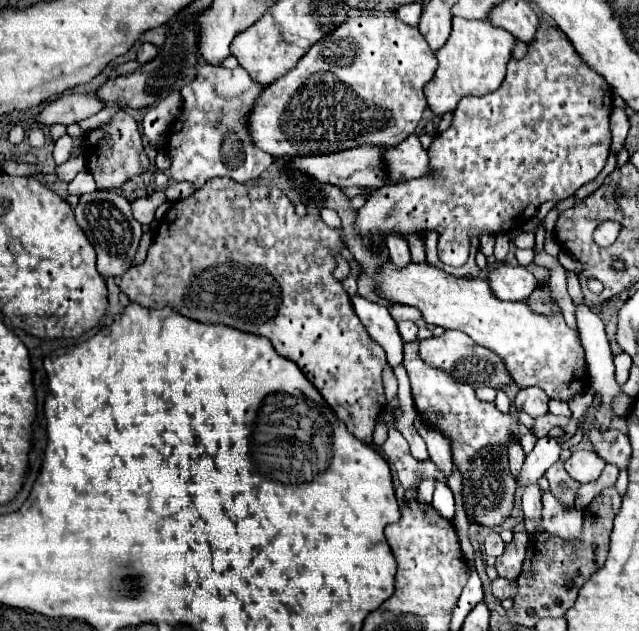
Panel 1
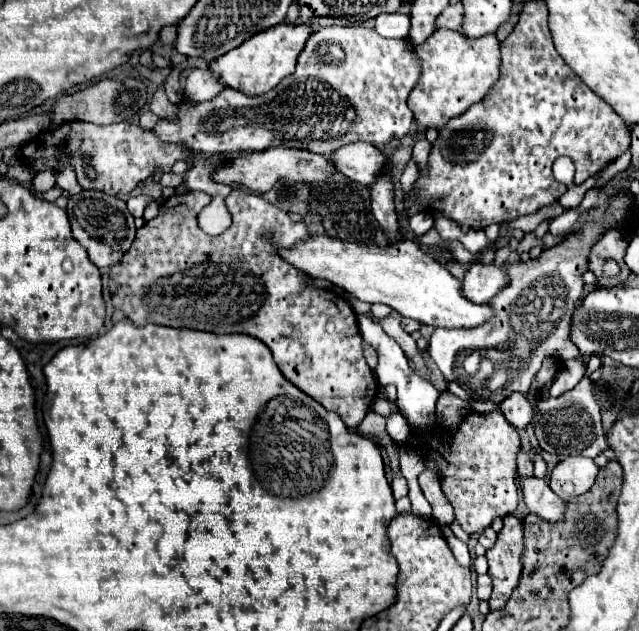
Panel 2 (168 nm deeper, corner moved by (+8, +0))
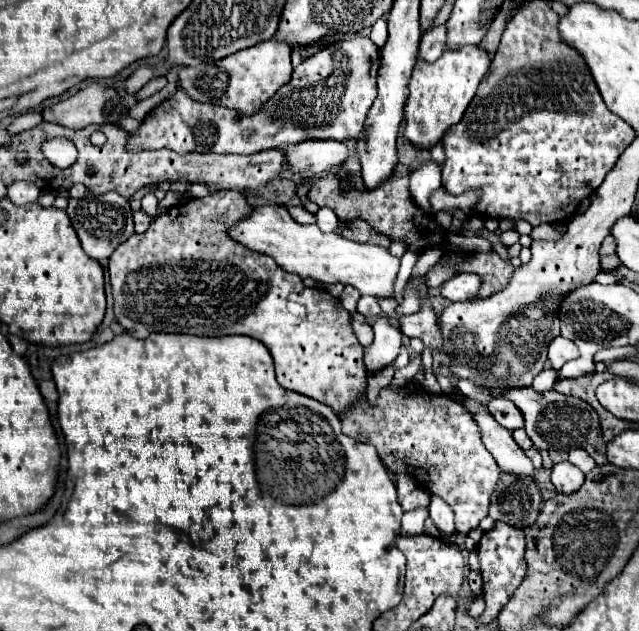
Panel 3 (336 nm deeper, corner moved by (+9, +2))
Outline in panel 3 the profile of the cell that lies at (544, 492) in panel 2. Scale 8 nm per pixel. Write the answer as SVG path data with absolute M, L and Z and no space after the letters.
M455 390L455 400L463 400L467 410L475 412L475 420L479 424L479 430L481 430L481 436L483 436L483 444L493 454L493 458L497 460L497 464L499 464L499 468L503 472L515 474L515 476L533 476L535 468L533 468L531 460L515 444L511 432L507 428L499 426L483 404L479 404L477 400L461 396L459 390Z

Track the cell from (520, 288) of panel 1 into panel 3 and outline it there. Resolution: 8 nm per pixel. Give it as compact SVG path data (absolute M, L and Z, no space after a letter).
M461 272L447 280L441 288L441 296L445 296L451 302L463 302L477 296L481 288L481 276L473 272Z

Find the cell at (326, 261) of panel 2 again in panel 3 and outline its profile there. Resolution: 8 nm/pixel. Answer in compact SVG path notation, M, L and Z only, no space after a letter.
M255 206L255 212L239 222L237 226L231 228L229 236L237 242L241 242L243 246L247 246L253 252L263 252L267 256L273 256L273 260L285 270L285 272L293 272L299 274L301 278L315 278L323 284L337 284L341 282L343 286L353 286L357 288L361 294L371 294L375 298L395 298L395 280L397 280L397 272L399 272L399 258L393 256L387 248L381 248L377 244L359 244L359 242L351 242L343 236L339 236L337 232L329 232L323 234L319 230L317 224L299 224L295 222L285 206Z

